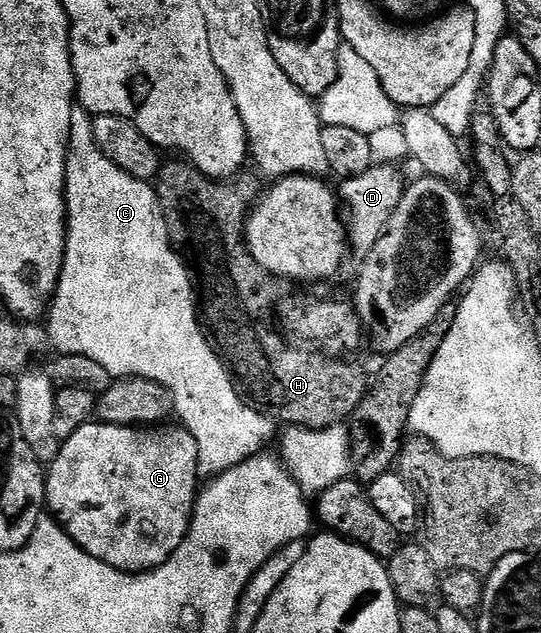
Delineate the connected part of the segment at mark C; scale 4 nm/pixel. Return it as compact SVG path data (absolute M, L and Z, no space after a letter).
M76 107L73 111L71 142L67 145L67 191L65 194L67 199L67 246L63 256L63 270L59 276L59 286L55 288L55 295L51 298L49 312L45 317L45 328L50 344L54 348L56 345L61 352L68 353L71 357L83 356L85 360L100 365L105 372L112 373L112 378L140 377L164 385L171 392L171 398L175 401L174 416L176 418L179 416L178 420L181 422L182 428L188 429L193 435L193 439L197 439L200 478L214 479L219 474L237 467L242 461L247 461L260 451L266 450L263 448L266 447L267 440L271 436L273 436L272 438L276 436L276 422L266 412L260 411L250 403L245 403L227 366L223 364L218 352L213 348L212 342L201 324L200 314L197 312L197 293L193 288L192 274L183 258L171 247L169 231L163 218L163 209L159 205L156 186L150 181L142 181L121 171L121 167L117 167L117 163L113 163L100 151L93 135L92 120L92 114L82 107Z

